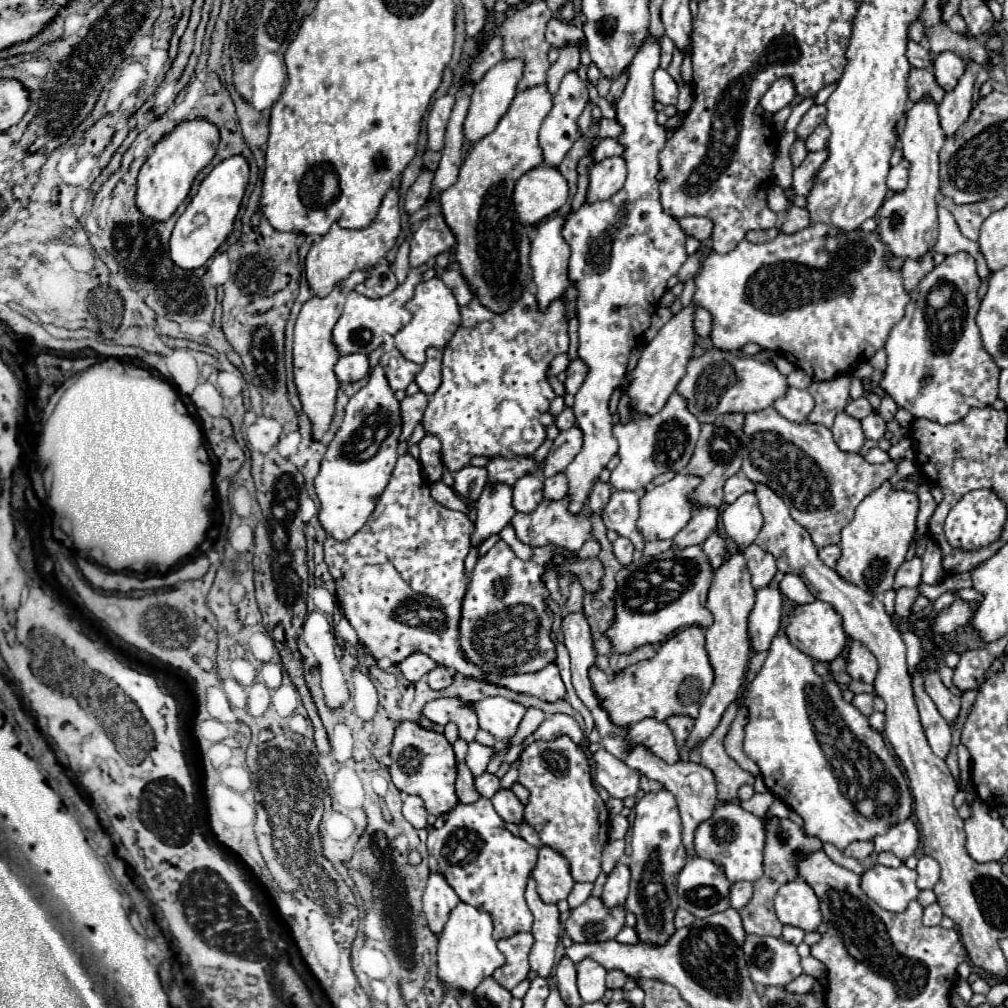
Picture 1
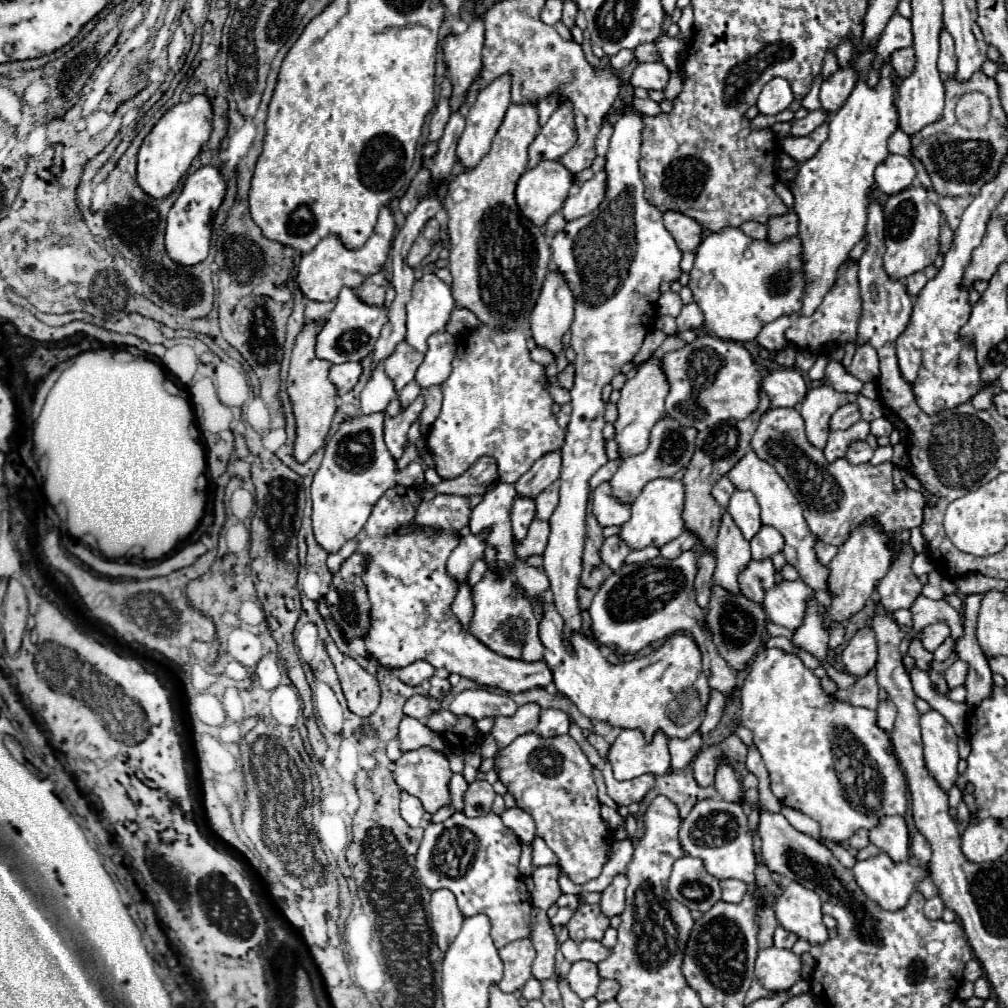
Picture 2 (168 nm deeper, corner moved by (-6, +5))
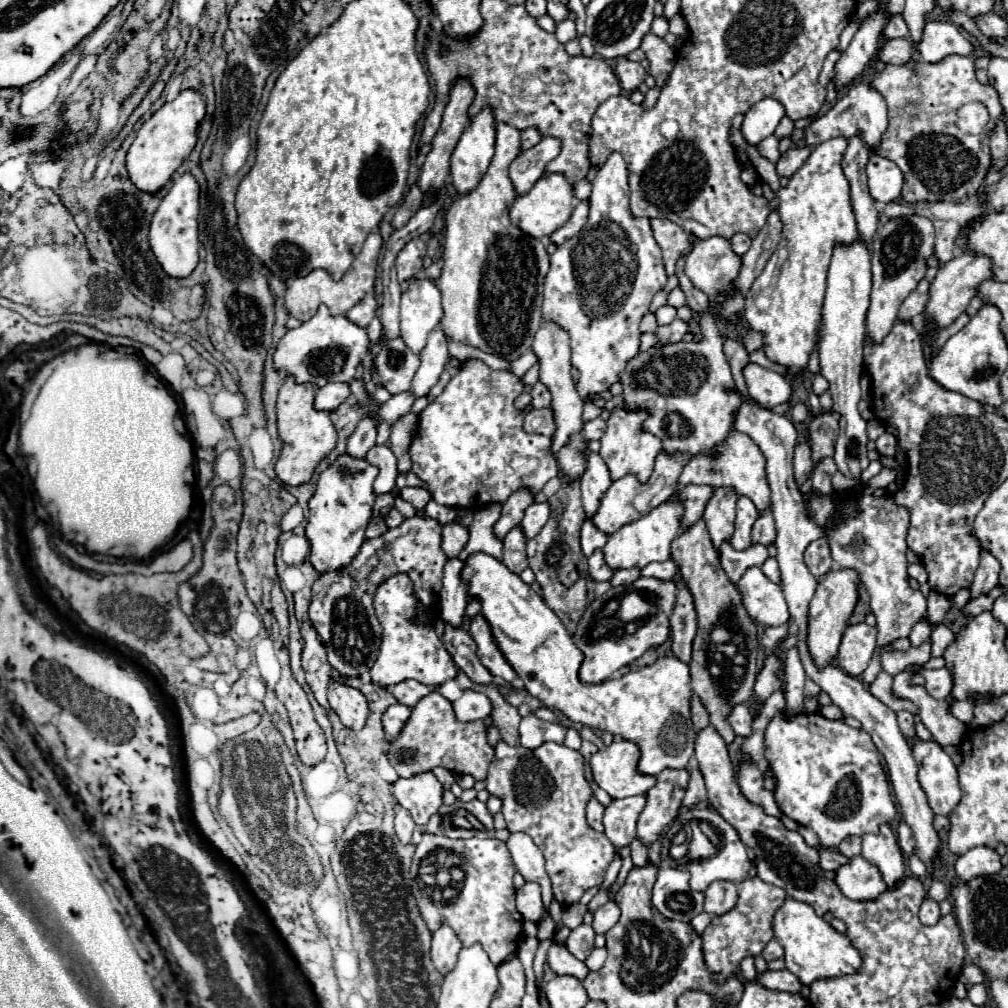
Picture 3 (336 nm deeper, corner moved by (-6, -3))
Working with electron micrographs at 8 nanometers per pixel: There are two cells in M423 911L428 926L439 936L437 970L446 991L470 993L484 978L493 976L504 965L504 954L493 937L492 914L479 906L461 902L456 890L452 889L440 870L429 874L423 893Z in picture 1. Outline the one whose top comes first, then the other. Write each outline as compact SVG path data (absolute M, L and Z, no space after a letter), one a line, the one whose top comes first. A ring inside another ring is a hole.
M430 872L423 893L423 911L432 932L440 935L450 911L461 903L456 890L452 889L444 873Z
M458 903L445 921L437 945L437 970L445 990L470 993L484 978L493 976L504 963L504 954L493 937L492 914L479 906Z

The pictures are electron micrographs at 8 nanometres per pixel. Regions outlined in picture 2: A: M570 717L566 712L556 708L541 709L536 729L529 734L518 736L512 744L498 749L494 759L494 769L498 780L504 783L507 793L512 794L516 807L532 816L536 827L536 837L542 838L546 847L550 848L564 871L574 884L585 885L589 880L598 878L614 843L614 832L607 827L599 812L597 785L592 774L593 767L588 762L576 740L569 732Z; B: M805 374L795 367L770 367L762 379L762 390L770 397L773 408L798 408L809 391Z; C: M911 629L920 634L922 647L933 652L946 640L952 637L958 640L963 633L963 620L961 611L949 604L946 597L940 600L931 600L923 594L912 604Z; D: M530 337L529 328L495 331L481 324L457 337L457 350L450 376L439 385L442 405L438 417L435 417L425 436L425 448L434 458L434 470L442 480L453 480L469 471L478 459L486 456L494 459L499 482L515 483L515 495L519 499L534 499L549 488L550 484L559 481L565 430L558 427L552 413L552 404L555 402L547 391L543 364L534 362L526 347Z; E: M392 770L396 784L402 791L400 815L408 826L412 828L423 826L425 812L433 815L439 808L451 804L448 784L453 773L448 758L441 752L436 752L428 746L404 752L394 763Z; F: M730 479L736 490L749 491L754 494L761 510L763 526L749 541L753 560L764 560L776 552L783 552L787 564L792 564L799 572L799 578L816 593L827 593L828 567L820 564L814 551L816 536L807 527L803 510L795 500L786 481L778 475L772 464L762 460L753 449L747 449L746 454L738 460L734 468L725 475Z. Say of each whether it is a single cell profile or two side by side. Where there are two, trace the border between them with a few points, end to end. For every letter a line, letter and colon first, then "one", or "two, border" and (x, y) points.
A: two, border (533, 731), (543, 737), (566, 733)
B: one
C: two, border (920, 634), (930, 623), (941, 622), (949, 628), (951, 636)
D: two, border (560, 451), (552, 451), (549, 454), (543, 455), (515, 482)
E: two, border (402, 791), (413, 795), (421, 803), (421, 807), (425, 811)
F: two, border (763, 525), (771, 525), (781, 535), (784, 544), (780, 550)

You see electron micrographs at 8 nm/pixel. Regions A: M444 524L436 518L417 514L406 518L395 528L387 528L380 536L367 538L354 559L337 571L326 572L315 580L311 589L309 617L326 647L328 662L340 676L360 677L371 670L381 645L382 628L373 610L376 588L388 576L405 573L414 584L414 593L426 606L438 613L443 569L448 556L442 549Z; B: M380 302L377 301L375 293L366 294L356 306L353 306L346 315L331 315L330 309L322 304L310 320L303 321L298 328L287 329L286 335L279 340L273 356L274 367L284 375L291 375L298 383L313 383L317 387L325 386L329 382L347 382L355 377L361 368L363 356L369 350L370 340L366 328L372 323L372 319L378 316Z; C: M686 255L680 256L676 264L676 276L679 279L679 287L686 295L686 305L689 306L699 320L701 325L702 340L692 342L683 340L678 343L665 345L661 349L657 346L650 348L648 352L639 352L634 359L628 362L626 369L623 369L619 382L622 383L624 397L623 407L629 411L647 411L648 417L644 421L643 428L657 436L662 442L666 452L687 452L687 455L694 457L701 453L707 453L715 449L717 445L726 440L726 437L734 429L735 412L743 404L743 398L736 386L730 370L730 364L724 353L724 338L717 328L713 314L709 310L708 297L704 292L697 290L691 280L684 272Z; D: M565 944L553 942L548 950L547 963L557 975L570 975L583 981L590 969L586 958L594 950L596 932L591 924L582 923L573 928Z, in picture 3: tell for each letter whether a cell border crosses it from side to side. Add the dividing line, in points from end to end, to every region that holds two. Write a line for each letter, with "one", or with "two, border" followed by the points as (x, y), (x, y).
A: one
B: two, border (345, 315), (351, 321), (365, 328)
C: one
D: two, border (565, 944), (565, 947), (573, 955), (584, 961)

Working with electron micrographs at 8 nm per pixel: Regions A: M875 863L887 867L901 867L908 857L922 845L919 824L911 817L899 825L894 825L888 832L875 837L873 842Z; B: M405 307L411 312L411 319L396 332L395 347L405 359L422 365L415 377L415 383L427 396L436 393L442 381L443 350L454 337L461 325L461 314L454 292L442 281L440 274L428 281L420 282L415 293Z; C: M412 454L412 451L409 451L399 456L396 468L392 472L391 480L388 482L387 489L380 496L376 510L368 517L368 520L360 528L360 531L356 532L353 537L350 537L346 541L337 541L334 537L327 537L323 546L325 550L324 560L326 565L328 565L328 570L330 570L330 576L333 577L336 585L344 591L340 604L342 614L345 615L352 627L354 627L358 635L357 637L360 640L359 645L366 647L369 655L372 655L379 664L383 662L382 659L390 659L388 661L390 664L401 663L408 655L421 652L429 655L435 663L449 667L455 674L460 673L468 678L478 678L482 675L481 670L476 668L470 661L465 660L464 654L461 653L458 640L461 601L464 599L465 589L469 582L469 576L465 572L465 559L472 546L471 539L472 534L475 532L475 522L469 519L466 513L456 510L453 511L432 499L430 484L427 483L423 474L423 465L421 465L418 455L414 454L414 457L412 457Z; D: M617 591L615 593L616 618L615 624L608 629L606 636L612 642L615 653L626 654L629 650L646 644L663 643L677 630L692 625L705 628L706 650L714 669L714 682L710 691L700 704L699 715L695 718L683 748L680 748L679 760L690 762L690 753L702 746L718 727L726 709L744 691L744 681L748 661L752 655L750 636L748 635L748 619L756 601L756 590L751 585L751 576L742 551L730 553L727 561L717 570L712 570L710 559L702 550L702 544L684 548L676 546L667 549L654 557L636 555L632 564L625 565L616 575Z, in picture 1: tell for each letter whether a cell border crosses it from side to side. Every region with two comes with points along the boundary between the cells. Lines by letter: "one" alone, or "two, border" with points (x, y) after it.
A: two, border (875, 855), (880, 851), (888, 851), (893, 852), (904, 860)
B: two, border (442, 350), (429, 347), (426, 350), (426, 358), (422, 365)
C: one
D: two, border (715, 570), (706, 600), (706, 607), (712, 615), (712, 621), (705, 628)

